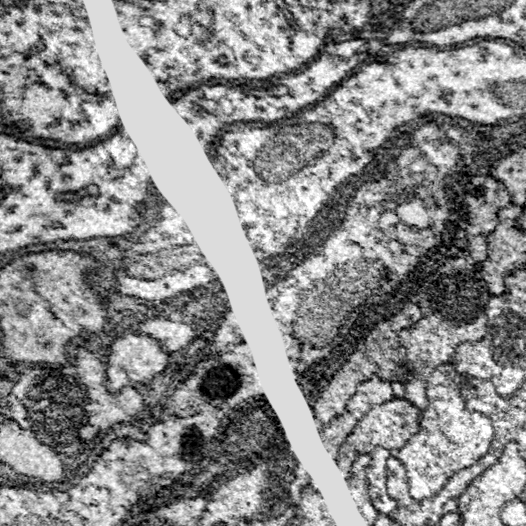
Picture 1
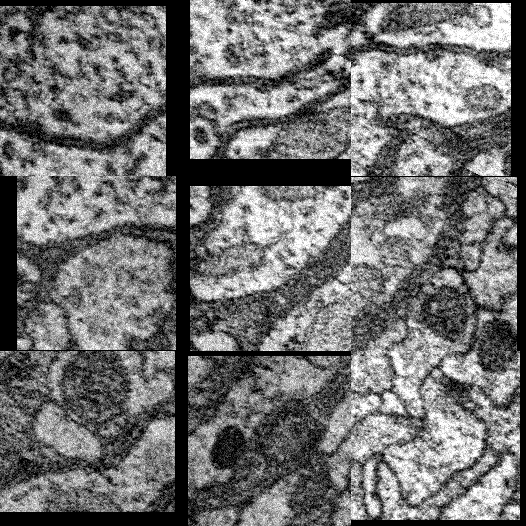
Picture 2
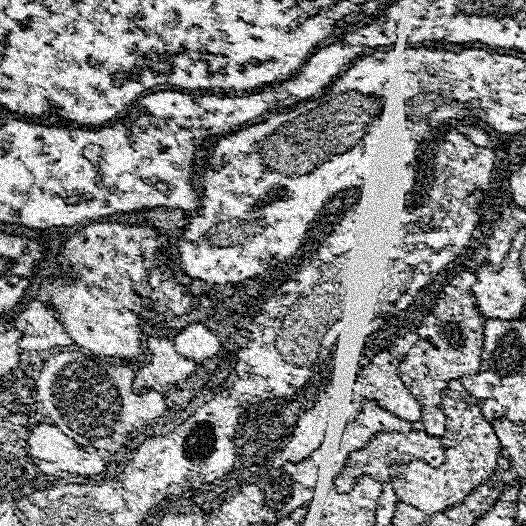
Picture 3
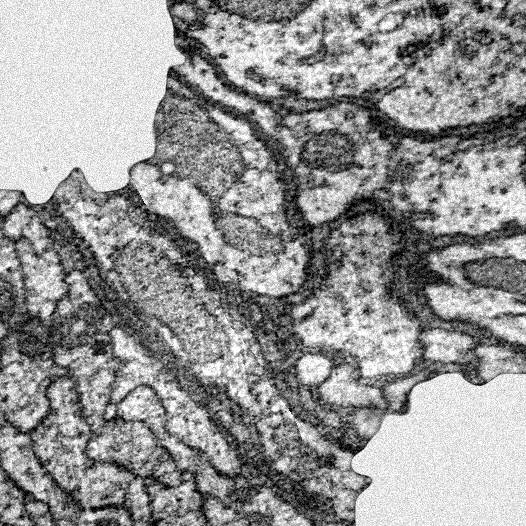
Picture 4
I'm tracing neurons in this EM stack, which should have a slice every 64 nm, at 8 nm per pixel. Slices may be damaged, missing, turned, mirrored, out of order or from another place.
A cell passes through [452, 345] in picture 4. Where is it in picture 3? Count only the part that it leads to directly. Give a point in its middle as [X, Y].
[40, 331]

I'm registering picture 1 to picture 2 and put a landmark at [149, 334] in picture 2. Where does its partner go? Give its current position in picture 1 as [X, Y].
[100, 342]

